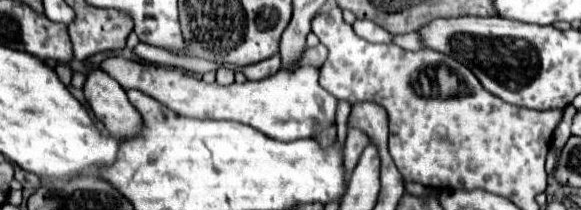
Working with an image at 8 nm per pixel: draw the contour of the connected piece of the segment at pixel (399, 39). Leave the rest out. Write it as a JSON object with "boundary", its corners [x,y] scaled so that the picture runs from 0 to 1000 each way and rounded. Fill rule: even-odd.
{"boundary":[[[721,157],[683,167],[683,176],[676,186],[676,205],[680,205],[680,214],[687,214],[687,224],[694,224],[694,233],[701,233],[701,243],[725,243],[725,233],[731,233],[728,186],[725,186],[725,167],[721,167]]]}

